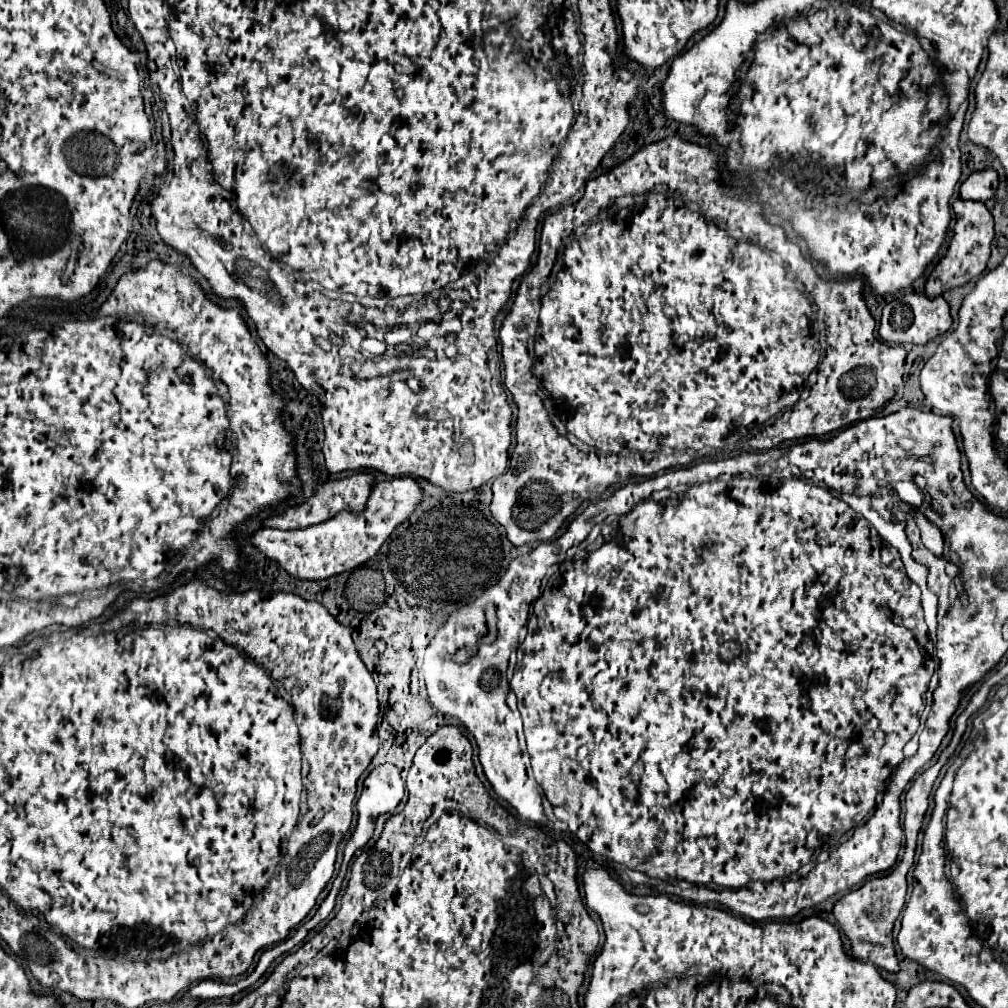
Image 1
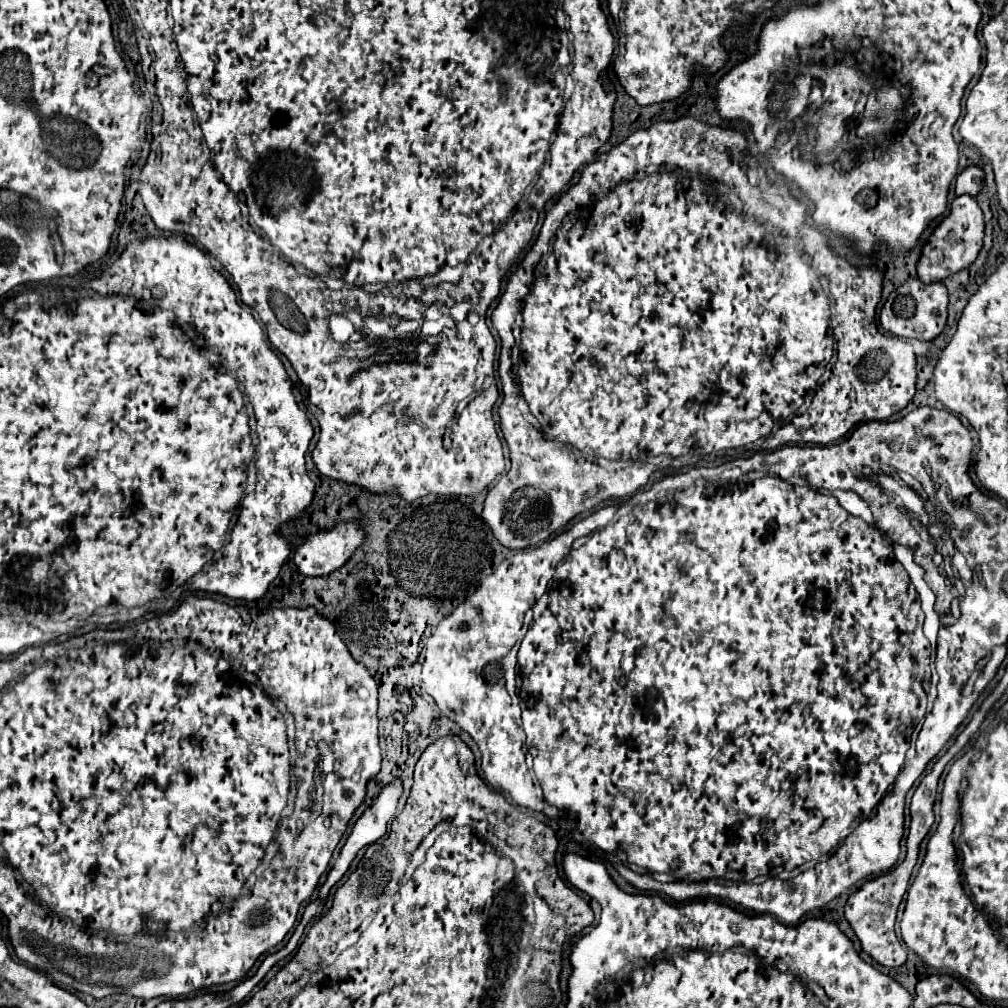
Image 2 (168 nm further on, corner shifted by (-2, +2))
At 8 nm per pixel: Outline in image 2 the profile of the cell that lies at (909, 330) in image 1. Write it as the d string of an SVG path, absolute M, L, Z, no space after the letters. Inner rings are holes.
M919 278L905 282L897 290L891 292L887 302L881 308L881 326L885 332L899 338L915 338L915 340L933 340L937 338L947 322L947 288L943 282L923 284Z

